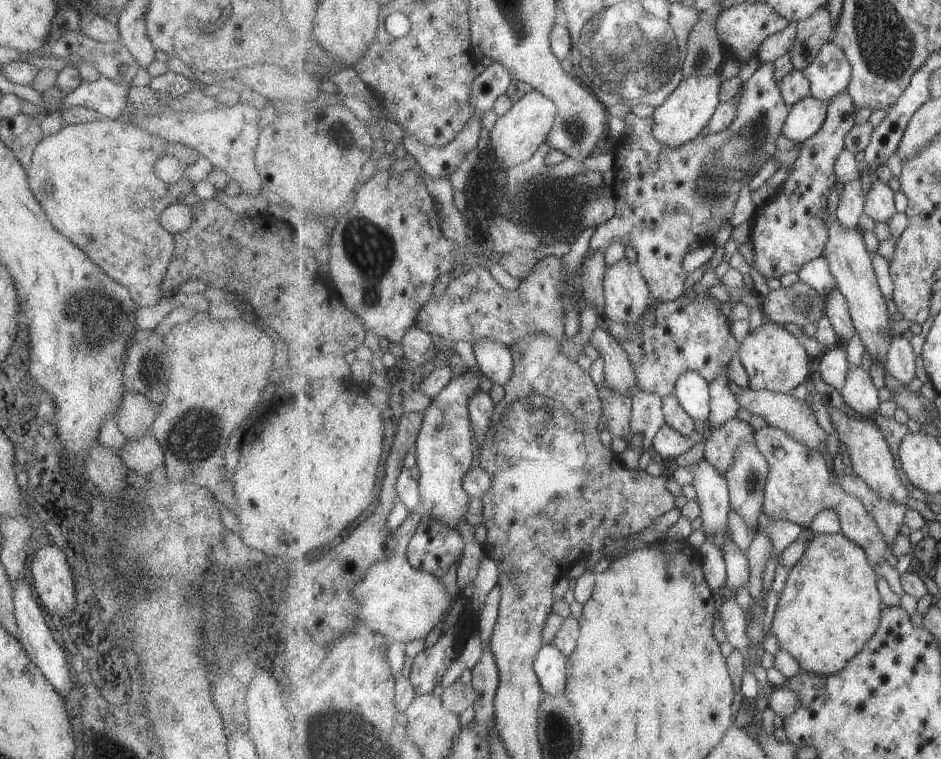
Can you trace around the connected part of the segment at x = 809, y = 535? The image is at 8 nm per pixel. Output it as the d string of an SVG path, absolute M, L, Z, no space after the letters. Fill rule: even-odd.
M764 508L762 516L759 519L760 525L758 530L769 534L774 542L774 551L770 555L776 554L781 556L782 552L791 546L796 540L804 537L807 541L811 542L814 538L813 531L806 531L806 528L797 523L791 521L784 521L779 519L772 519Z

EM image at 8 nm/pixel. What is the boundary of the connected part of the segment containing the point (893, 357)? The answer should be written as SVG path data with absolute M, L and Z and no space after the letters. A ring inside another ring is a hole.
M894 337L891 343L891 348L887 353L886 370L901 382L909 384L915 380L915 360L917 354L911 346L909 340L902 337Z

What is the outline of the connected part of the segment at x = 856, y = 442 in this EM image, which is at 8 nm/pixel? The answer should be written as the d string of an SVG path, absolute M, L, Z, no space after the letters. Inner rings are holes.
M828 408L828 413L831 418L831 423L840 435L840 440L846 446L847 452L851 458L853 473L865 479L869 486L878 491L878 493L888 501L896 503L905 503L909 498L909 490L905 488L905 484L901 482L901 478L897 476L897 464L895 458L891 454L891 448L883 436L883 432L875 427L873 420L870 418L862 418L859 421L858 417L847 416L845 412L835 408Z

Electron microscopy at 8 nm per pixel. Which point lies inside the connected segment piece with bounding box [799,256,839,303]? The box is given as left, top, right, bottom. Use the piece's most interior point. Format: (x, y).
(817, 273)

